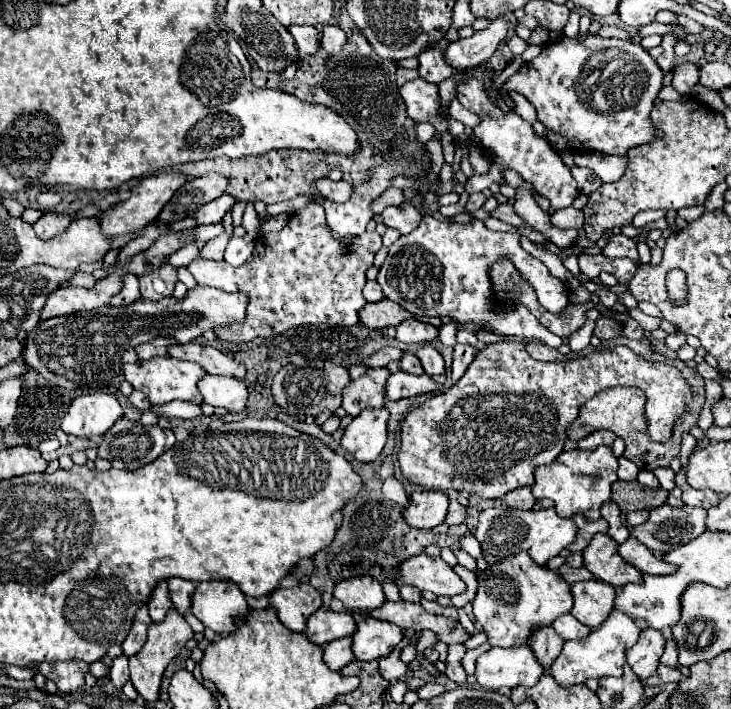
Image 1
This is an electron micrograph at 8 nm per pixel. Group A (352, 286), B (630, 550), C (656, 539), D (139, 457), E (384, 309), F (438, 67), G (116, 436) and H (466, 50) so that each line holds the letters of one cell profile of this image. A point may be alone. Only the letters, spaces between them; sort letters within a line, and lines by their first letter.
A
B
C
D G
E
F
H

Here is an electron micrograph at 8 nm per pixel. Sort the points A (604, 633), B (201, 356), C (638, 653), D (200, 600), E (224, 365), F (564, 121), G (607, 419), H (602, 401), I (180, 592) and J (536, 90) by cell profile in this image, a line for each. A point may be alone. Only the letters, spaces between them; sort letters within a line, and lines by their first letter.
A
B E
C
D
F J
G H
I

